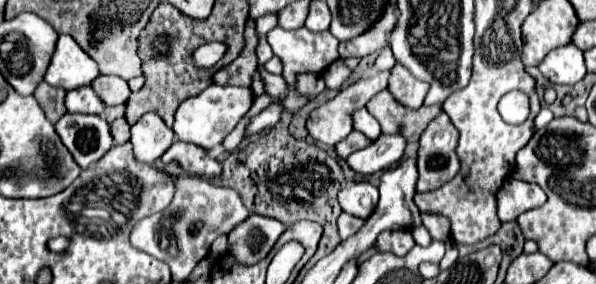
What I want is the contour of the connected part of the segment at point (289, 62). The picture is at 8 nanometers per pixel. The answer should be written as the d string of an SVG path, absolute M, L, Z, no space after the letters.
M276 26L274 30L270 30L270 36L266 36L266 40L268 40L268 44L272 46L274 54L276 54L276 56L282 60L282 64L284 64L282 76L284 76L284 80L286 80L286 84L288 84L288 94L286 94L286 98L282 98L282 100L280 100L280 98L274 98L274 96L270 96L270 94L256 96L252 108L246 112L246 118L242 118L242 122L238 122L238 126L226 136L226 140L224 140L222 146L224 146L224 150L228 150L228 152L232 152L232 150L238 148L240 140L242 140L244 134L246 134L246 126L250 124L250 118L258 116L258 114L262 112L262 108L270 106L270 102L280 104L282 110L292 112L292 114L298 112L300 108L304 108L310 100L304 98L304 96L296 90L296 76L298 76L298 74L306 74L306 72L322 74L322 70L326 70L326 66L330 66L334 60L338 60L338 40L336 40L328 30L326 30L326 32L310 32L310 30L306 30L304 26L298 28L298 30L282 30L280 26Z

